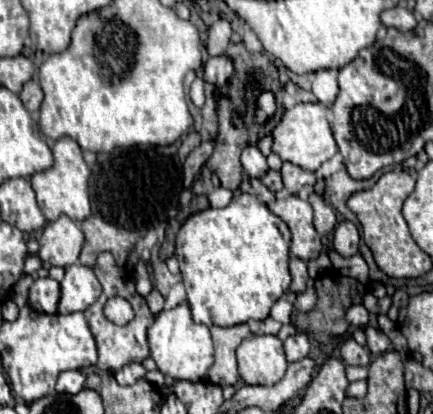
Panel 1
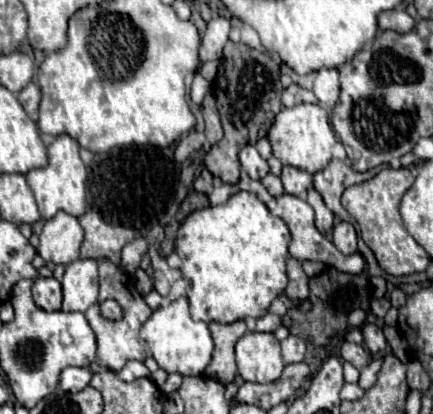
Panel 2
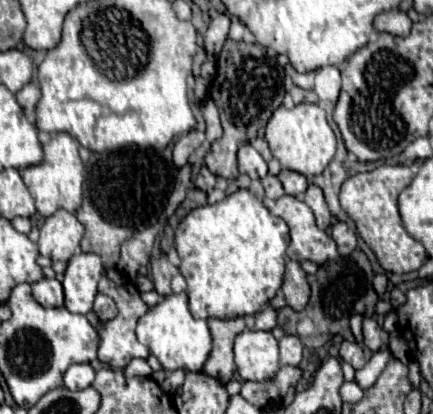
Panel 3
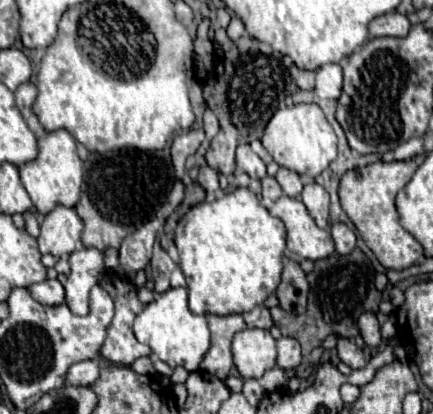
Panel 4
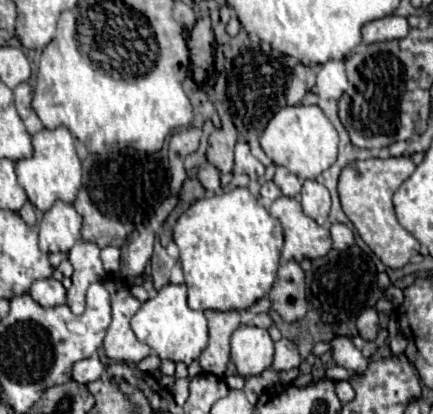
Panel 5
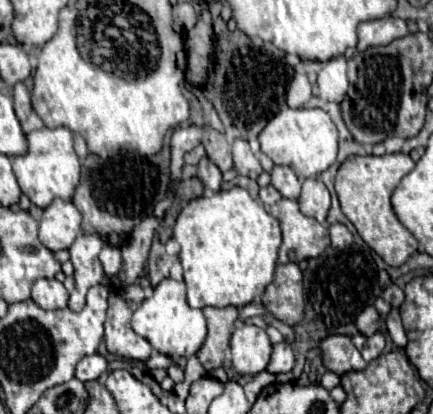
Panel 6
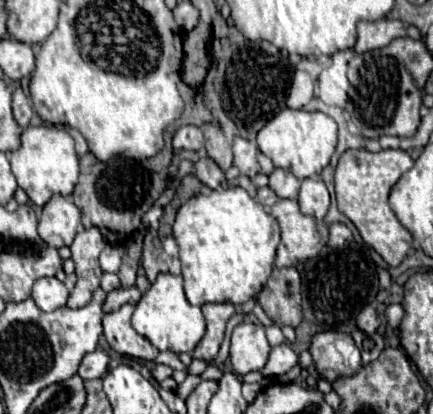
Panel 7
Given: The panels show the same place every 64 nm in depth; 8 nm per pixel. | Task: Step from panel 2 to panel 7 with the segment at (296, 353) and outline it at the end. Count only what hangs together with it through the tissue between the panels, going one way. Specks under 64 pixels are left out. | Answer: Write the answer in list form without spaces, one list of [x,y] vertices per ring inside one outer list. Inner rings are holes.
[[[280,344],[276,348],[272,348],[270,358],[262,370],[264,376],[274,378],[274,376],[282,376],[286,372],[290,372],[292,366],[298,364],[298,354],[288,346],[288,344]]]

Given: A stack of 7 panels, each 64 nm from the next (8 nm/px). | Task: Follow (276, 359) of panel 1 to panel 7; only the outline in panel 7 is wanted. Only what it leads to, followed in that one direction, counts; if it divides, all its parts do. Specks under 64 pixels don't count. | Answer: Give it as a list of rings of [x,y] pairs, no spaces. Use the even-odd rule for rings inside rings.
[[[240,322],[230,336],[230,362],[236,374],[244,376],[252,370],[262,370],[270,354],[270,344],[262,324]]]

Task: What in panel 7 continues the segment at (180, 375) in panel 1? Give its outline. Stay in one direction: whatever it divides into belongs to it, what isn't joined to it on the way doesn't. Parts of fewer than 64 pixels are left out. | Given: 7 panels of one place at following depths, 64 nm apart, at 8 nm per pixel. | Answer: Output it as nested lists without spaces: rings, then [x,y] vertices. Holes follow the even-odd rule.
[[[170,272],[158,274],[158,278],[152,282],[150,290],[142,294],[142,298],[136,304],[136,310],[132,314],[132,326],[138,334],[148,338],[158,350],[172,350],[174,354],[192,352],[194,346],[202,340],[202,336],[206,332],[200,306],[192,306],[186,300],[184,288],[182,288],[182,276],[176,276]]]

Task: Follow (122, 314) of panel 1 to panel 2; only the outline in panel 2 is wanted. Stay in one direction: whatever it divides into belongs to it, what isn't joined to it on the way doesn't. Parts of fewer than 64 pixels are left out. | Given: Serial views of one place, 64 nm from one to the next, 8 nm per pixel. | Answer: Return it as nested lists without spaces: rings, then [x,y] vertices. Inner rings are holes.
[[[112,298],[100,302],[100,312],[102,312],[102,316],[108,318],[108,320],[118,320],[118,318],[122,316],[122,308],[120,308],[120,304],[118,304],[116,300],[112,300]]]

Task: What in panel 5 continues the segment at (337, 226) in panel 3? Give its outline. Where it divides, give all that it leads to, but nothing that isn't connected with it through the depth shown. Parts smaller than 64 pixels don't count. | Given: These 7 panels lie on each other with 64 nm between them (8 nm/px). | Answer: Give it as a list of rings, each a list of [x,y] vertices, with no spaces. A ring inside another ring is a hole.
[[[332,224],[330,234],[332,234],[332,246],[336,250],[348,250],[354,244],[354,234],[344,224]]]

